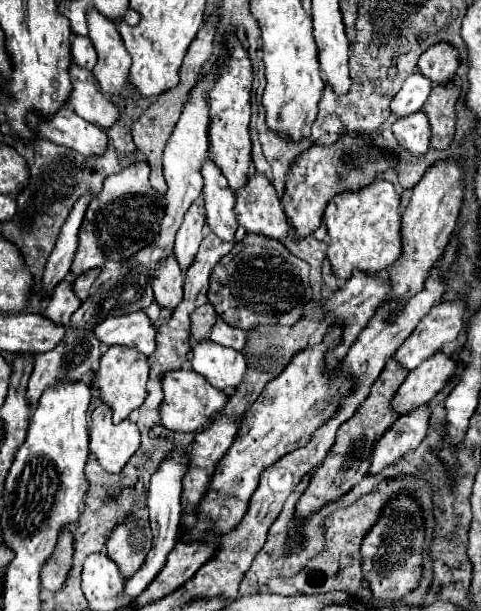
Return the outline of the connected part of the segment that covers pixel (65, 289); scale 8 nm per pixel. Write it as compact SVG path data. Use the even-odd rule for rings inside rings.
M69 275L65 277L53 291L51 295L51 301L45 309L45 317L49 317L53 323L59 323L59 325L67 325L71 321L71 315L79 309L79 305L83 303L75 291L73 291L73 279L75 275Z

